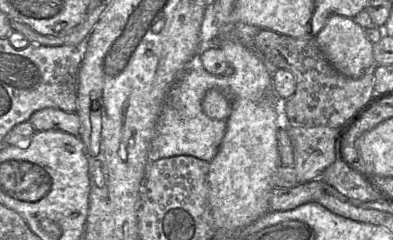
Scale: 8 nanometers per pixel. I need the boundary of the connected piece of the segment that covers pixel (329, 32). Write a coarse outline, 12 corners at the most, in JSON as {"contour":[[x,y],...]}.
{"contour":[[330,16],[315,40],[347,77],[377,66],[374,44],[353,18]]}

